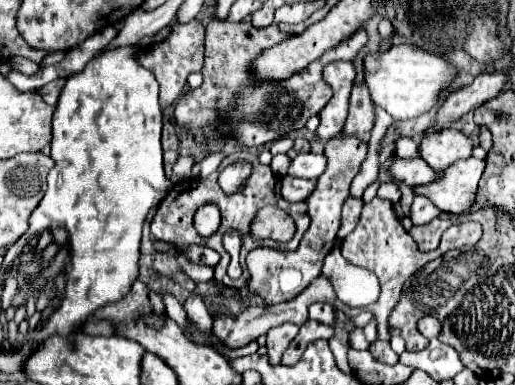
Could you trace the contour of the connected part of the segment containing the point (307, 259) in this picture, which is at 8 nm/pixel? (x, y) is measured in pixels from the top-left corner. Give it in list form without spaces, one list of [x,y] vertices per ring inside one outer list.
[[[333,137],[325,145],[325,155],[329,159],[325,173],[317,179],[317,187],[305,199],[309,205],[311,225],[305,231],[299,247],[295,251],[283,251],[277,247],[257,247],[247,255],[247,267],[251,273],[249,291],[263,299],[293,299],[299,295],[319,273],[323,259],[335,245],[335,237],[341,221],[341,207],[349,199],[349,187],[367,157],[367,145],[355,137]]]

